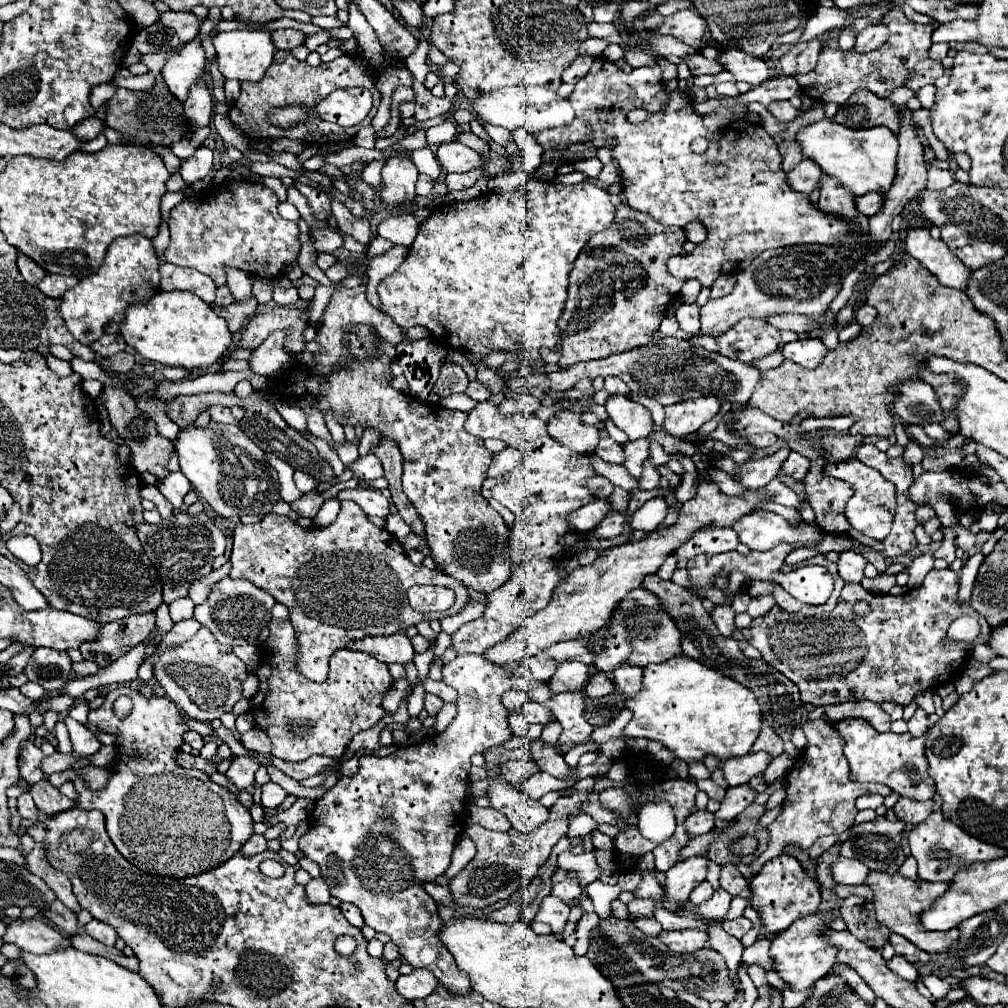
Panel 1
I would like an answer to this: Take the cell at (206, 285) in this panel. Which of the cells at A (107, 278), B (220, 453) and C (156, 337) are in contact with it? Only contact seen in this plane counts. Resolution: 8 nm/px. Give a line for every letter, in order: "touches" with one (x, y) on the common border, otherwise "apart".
A: touches (160, 276)
B: apart
C: touches (191, 293)

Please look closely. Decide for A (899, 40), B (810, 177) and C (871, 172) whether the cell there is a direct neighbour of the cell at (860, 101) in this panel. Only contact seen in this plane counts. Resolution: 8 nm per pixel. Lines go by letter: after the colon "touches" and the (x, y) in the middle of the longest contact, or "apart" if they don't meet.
A: touches (865, 89)
B: apart
C: touches (865, 128)

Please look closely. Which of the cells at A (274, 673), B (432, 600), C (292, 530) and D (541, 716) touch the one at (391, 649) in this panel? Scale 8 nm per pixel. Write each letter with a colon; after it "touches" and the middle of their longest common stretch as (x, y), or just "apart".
A: touches (369, 655)
B: apart
C: touches (375, 636)
D: apart

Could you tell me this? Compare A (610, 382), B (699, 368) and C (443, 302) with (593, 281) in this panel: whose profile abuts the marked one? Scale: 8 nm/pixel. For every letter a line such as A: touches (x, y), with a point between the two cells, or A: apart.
A: apart
B: touches (607, 356)
C: touches (571, 270)

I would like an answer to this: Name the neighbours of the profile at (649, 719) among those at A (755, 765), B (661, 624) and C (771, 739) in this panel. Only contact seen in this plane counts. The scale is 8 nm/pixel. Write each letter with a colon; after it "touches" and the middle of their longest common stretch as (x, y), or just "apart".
A: touches (735, 756)
B: touches (662, 662)
C: touches (758, 734)

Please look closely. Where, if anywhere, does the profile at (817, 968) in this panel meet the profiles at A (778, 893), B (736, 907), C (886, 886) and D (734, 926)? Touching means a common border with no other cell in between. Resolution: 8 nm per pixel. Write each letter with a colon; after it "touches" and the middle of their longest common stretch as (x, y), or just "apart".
A: touches (793, 922)
B: apart
C: apart
D: apart

